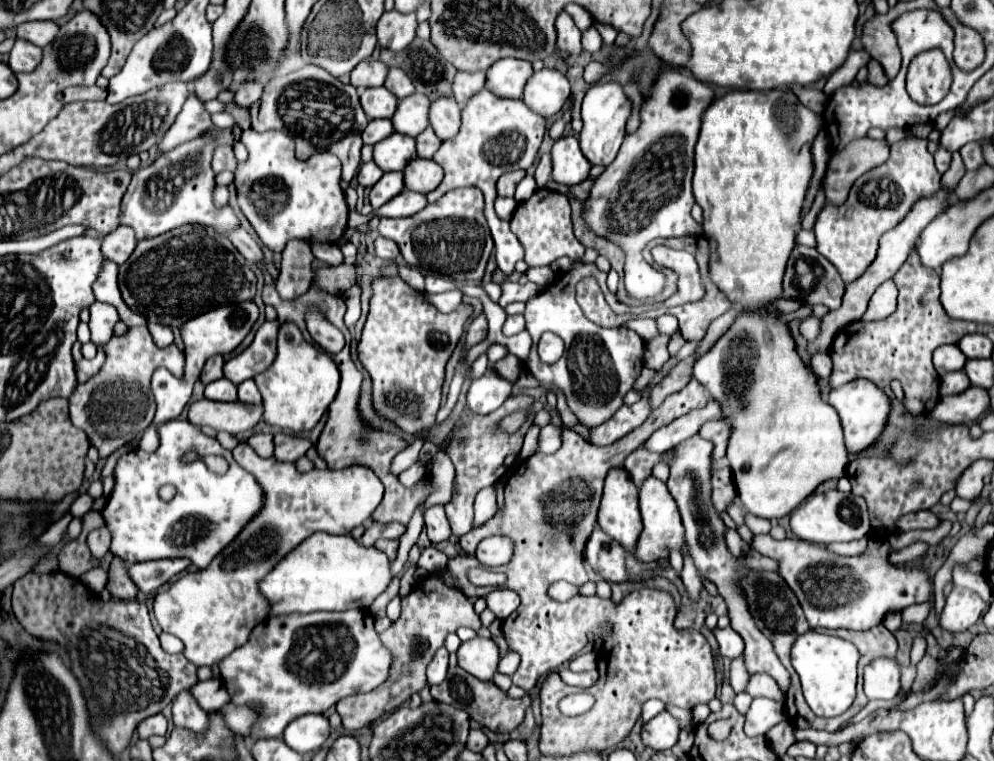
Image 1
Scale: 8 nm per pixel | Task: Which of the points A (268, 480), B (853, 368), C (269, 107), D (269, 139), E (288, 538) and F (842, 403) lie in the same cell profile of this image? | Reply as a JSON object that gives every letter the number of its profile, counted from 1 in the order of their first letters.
{"A":1,"B":2,"C":3,"D":4,"E":1,"F":5}

